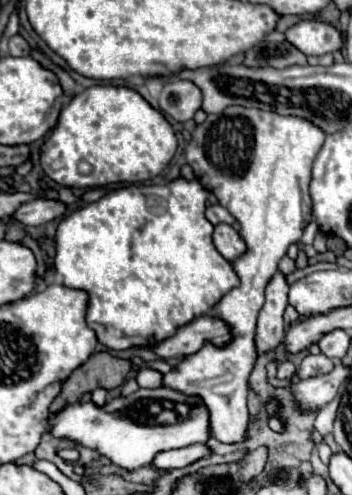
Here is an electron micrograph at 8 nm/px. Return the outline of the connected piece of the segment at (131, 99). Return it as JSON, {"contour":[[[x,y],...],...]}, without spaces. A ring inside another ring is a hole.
{"contour":[[[92,86],[92,88],[86,88],[84,92],[80,92],[78,96],[74,96],[72,102],[62,108],[56,128],[50,132],[48,140],[46,140],[44,146],[42,146],[40,164],[42,164],[42,168],[44,168],[44,172],[46,172],[46,176],[48,176],[50,180],[54,180],[54,182],[60,184],[60,186],[68,186],[68,188],[102,188],[102,186],[108,186],[108,184],[136,184],[136,182],[146,182],[146,180],[158,176],[158,174],[168,166],[168,162],[172,160],[176,148],[178,148],[178,138],[176,138],[172,126],[168,124],[168,120],[166,120],[156,108],[152,108],[136,90],[130,90],[130,88],[124,88],[124,86]],[[80,162],[88,162],[88,164],[92,166],[92,170],[90,170],[88,174],[82,174],[82,172],[78,170]]]}

